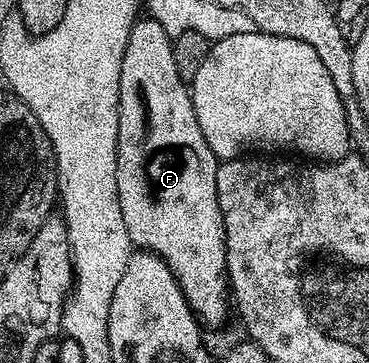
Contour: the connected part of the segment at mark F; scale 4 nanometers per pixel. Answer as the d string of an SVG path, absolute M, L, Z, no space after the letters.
M139 17L128 36L128 48L124 48L124 60L120 64L116 172L120 212L124 212L124 224L131 243L161 256L172 276L176 276L194 317L207 327L220 325L226 313L232 310L232 295L226 277L226 233L216 196L219 161L212 148L208 148L208 140L204 140L200 124L196 124L187 79L176 72L170 34L164 32L154 18Z

